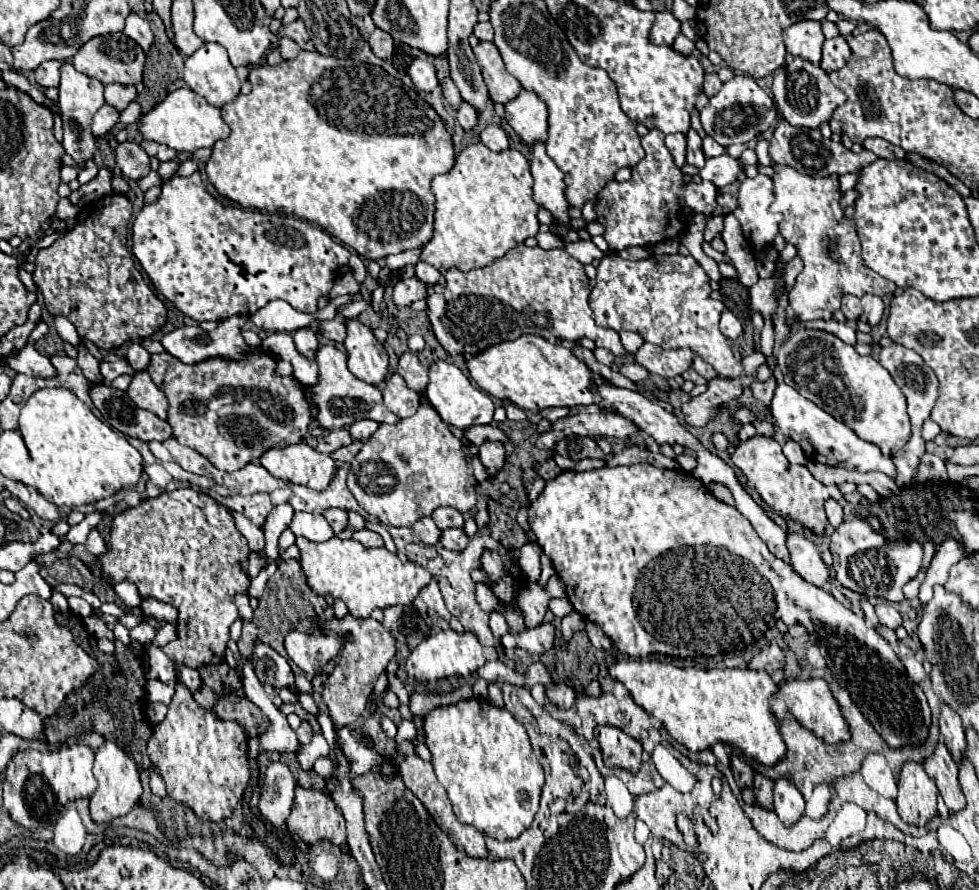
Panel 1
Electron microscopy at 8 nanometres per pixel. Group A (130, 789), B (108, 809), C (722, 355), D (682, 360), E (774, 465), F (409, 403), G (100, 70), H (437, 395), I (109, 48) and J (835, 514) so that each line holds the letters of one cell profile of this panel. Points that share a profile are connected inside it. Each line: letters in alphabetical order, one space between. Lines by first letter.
A B
C
D
E
F
G I
H
J

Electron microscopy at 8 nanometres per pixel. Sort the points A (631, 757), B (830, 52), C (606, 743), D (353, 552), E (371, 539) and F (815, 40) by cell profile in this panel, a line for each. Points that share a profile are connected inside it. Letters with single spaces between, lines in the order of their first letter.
A C
B
D
E
F

